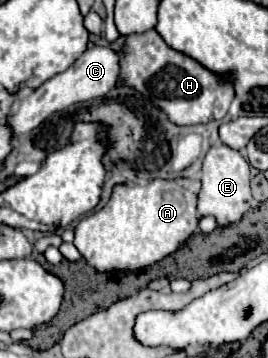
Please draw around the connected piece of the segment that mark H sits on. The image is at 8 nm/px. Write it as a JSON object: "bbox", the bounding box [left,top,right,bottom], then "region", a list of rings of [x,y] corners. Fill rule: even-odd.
{"bbox":[119,30,235,124],"region":[[[157,30],[127,36],[125,52],[121,58],[121,80],[119,84],[133,86],[147,102],[153,102],[165,110],[175,124],[203,124],[211,120],[223,120],[235,98],[231,80],[209,72],[205,66],[197,64],[191,56],[177,52],[161,40]]]}

